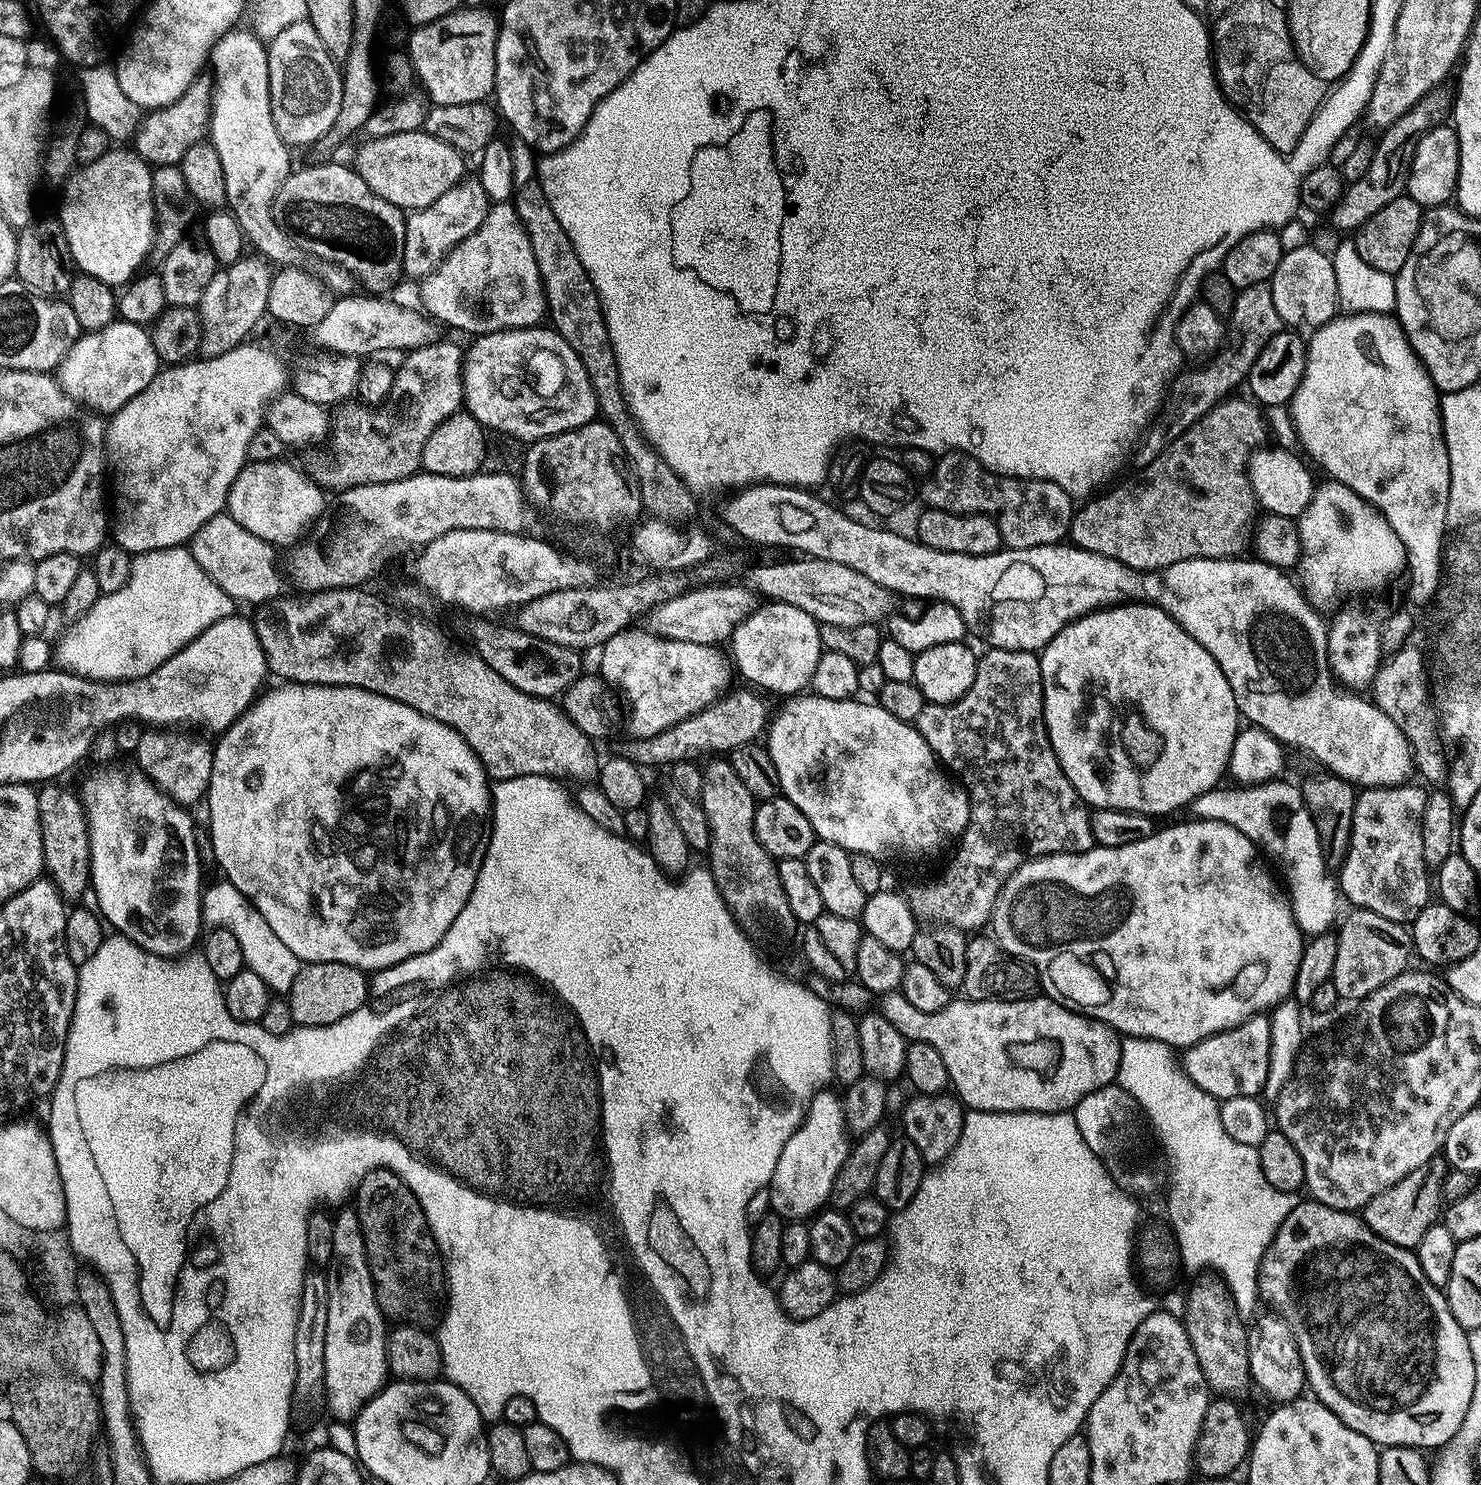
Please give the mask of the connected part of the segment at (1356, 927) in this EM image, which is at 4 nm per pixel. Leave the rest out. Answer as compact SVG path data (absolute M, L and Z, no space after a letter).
M1356 908L1344 920L1344 925L1338 928L1340 942L1338 944L1338 959L1334 962L1331 983L1337 997L1341 1001L1359 1002L1383 984L1389 984L1403 972L1409 971L1411 960L1414 960L1411 931L1403 924L1390 922L1390 918L1382 918L1382 914L1374 914L1365 908Z

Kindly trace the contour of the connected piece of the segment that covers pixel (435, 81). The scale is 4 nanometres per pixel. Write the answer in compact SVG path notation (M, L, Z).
M468 8L457 10L438 18L433 24L422 24L420 27L420 48L424 52L416 52L416 61L412 67L420 64L420 68L414 72L418 80L424 82L427 97L433 105L438 104L469 104L479 100L487 101L496 86L496 33L498 20L491 11L483 8Z

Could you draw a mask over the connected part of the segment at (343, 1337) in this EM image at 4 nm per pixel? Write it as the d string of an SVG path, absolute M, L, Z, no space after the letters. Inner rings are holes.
M351 1207L335 1213L332 1222L334 1250L332 1260L326 1266L328 1278L328 1301L330 1314L326 1314L326 1378L324 1379L324 1400L326 1408L332 1411L331 1419L336 1422L352 1422L360 1411L379 1394L389 1379L388 1370L388 1332L386 1317L376 1301L376 1283L372 1281L370 1266L364 1249L360 1220Z

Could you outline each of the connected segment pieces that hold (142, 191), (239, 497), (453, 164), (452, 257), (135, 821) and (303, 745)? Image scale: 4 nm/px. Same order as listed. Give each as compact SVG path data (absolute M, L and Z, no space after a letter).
M113 147L102 158L77 167L63 185L64 205L58 219L66 230L73 265L81 273L94 276L104 284L124 286L141 271L140 263L149 259L156 230L156 211L152 205L152 168L135 150Z
M281 458L270 462L248 462L230 486L226 512L235 522L250 534L262 540L267 540L271 545L280 546L290 540L295 541L300 530L324 508L325 493L303 471L298 472L292 465L287 464L287 459Z
M423 130L406 134L373 136L355 149L356 172L386 202L401 210L417 210L430 206L465 177L465 157L447 140L439 140Z
M503 202L493 203L488 209L485 220L472 234L464 241L453 248L444 257L439 265L427 276L419 281L420 284L420 300L423 311L427 313L431 319L439 322L441 325L449 324L452 328L469 328L472 334L483 334L485 332L498 332L505 328L535 328L541 323L540 319L546 316L546 301L544 298L544 284L540 280L538 274L538 266L534 262L534 250L530 250L530 238L526 234L526 230L520 225L520 219L516 213L515 203Z
M139 767L100 768L92 772L78 789L88 820L88 837L92 851L90 888L97 895L100 916L117 933L132 940L142 950L156 956L173 958L189 951L201 937L202 873L195 850L194 820L168 793L157 788Z
M288 682L280 687L284 688L265 691L214 744L212 773L206 793L206 825L212 834L219 871L228 875L225 876L227 883L251 900L262 918L270 922L278 938L301 962L346 963L361 970L379 970L400 964L411 956L426 954L442 942L442 934L446 934L454 918L462 914L462 906L466 906L474 890L478 870L488 849L492 793L490 777L482 762L450 726L394 698L386 698L365 688L337 684Z

